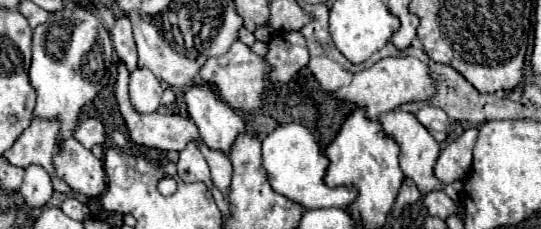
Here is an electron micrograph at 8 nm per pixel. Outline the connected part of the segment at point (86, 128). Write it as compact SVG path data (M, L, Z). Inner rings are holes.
M84 119L78 123L76 127L76 135L74 135L86 149L90 149L96 143L104 143L104 127L98 119Z

